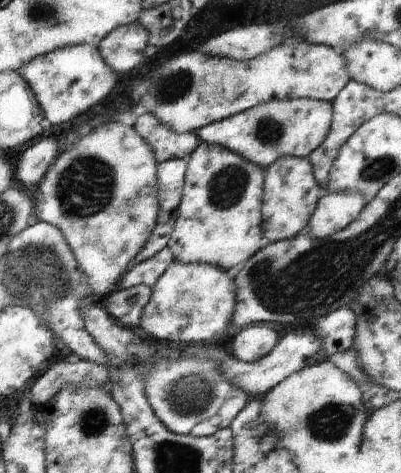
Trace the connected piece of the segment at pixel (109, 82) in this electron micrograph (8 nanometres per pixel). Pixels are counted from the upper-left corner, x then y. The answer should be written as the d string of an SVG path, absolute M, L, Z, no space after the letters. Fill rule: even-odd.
M93 44L65 46L31 59L16 72L29 84L41 106L44 118L51 125L67 123L73 117L85 113L111 93L117 73L102 58L98 47Z

